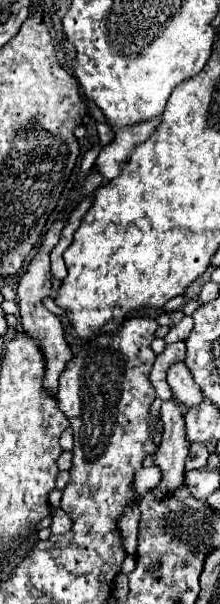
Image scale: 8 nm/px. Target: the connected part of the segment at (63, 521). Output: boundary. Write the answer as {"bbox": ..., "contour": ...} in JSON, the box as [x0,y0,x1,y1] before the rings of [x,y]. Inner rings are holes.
{"bbox":[51,508,71,534],"contour":[[[57,508],[57,510],[51,510],[51,532],[53,534],[65,534],[65,532],[69,532],[69,528],[71,528],[71,520],[69,520],[69,516],[61,510],[61,508]]]}

